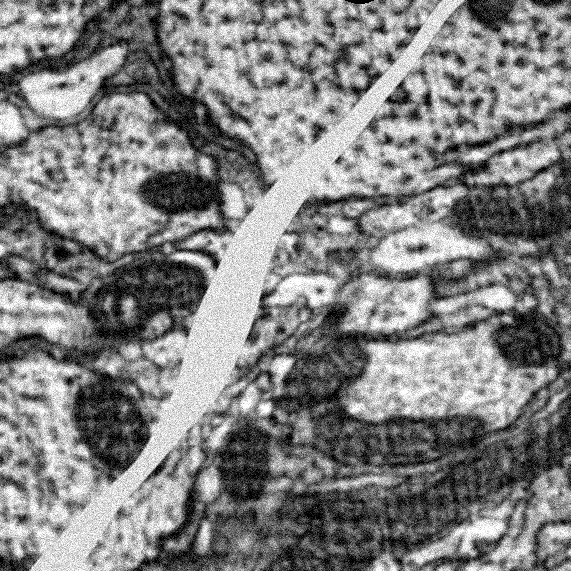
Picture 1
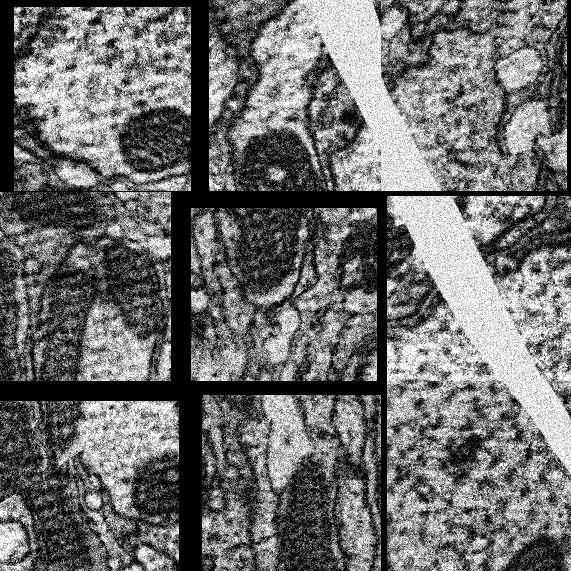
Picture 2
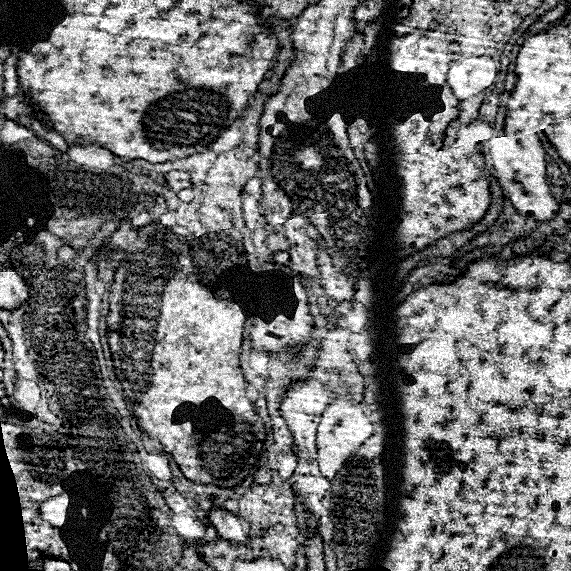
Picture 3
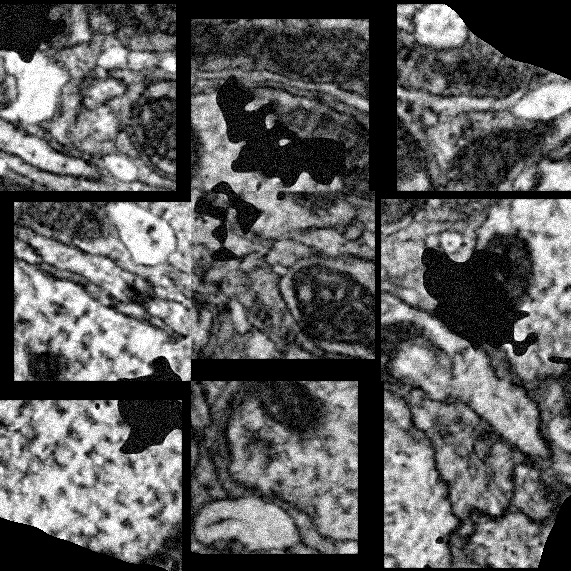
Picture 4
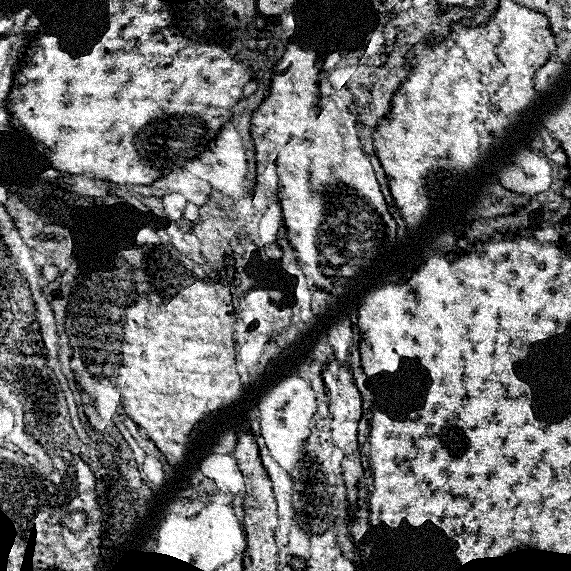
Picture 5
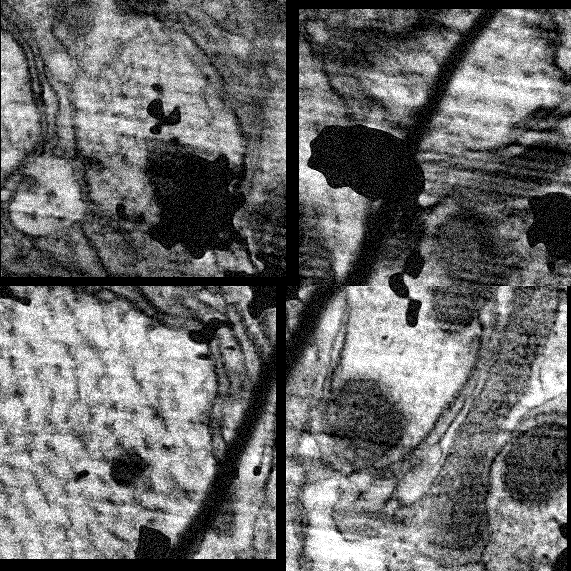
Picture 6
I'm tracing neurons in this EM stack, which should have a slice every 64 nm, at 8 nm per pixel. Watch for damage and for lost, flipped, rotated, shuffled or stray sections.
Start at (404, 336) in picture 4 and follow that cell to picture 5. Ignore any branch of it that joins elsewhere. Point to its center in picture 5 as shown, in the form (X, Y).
(336, 218)

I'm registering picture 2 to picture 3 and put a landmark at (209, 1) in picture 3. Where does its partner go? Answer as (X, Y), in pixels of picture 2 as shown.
(165, 27)

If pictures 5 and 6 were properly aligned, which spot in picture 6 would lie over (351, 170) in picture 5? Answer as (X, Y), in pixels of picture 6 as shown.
(273, 166)

